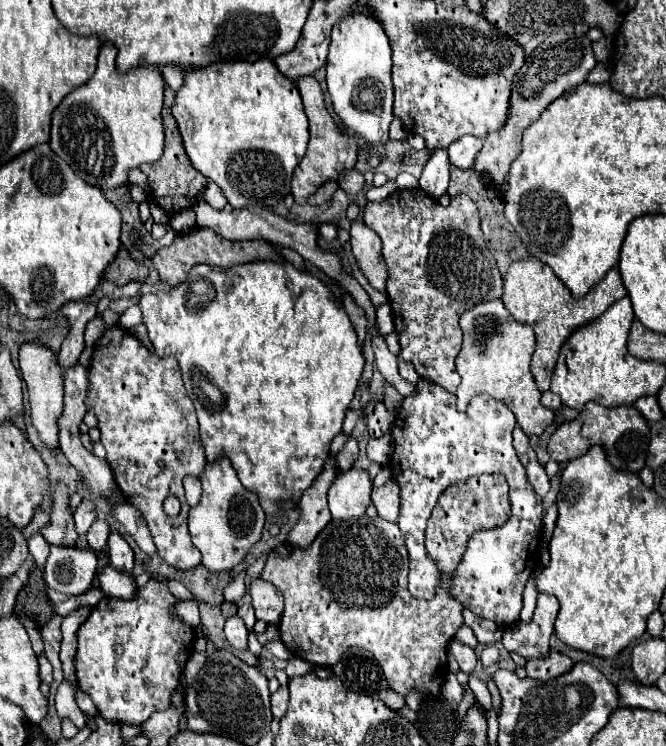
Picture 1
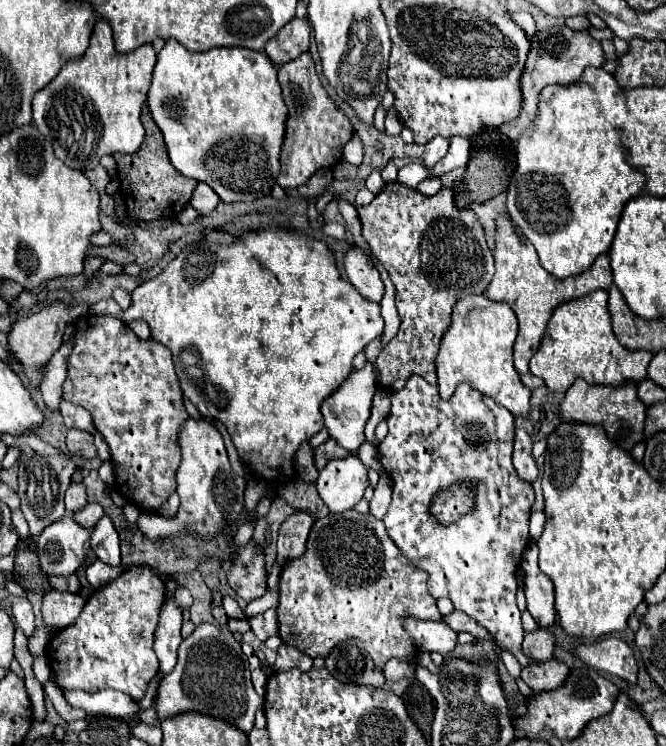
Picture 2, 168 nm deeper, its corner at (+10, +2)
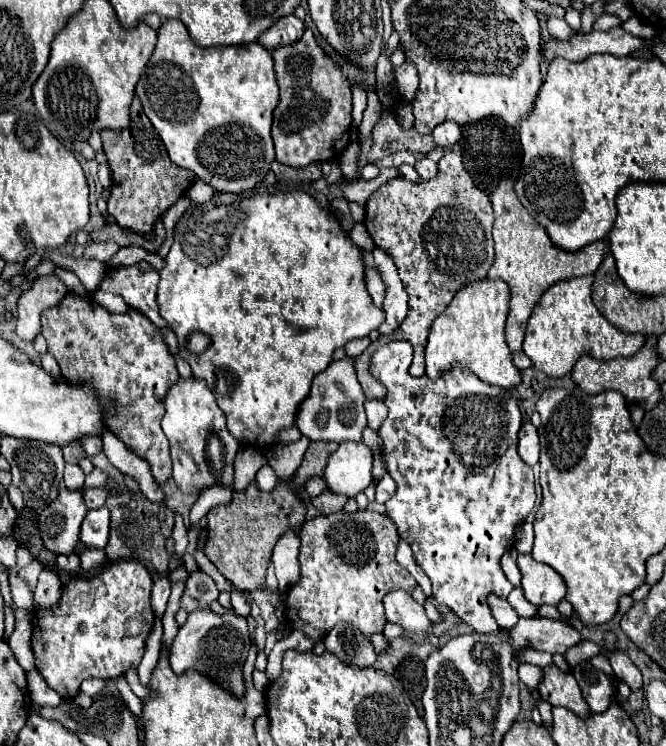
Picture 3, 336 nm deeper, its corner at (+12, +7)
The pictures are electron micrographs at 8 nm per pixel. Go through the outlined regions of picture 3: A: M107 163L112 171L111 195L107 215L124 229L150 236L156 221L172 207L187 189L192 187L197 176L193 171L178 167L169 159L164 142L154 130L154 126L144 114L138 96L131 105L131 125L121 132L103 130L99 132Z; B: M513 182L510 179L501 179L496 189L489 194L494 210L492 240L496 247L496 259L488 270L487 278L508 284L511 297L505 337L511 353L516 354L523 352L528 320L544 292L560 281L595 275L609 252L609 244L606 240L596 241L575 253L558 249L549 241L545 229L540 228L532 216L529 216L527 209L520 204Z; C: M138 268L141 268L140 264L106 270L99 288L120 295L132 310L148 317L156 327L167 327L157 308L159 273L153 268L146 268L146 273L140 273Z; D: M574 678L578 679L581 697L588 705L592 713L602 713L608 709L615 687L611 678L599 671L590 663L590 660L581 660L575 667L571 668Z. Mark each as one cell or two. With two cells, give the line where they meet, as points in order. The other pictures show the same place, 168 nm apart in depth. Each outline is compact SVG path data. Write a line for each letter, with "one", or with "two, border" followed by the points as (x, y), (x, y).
A: one
B: one
C: one
D: one

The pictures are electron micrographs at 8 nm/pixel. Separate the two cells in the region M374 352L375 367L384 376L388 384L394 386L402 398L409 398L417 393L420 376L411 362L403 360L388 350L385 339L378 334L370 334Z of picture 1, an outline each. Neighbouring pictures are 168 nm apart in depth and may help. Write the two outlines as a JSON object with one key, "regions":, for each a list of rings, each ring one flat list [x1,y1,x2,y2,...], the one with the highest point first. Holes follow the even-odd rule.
{"regions":[[[372,333,370,336,372,339,371,345,374,352,375,367,378,369,378,372,384,376,388,384,396,388,397,392,402,395,402,398,409,398,409,396,417,393,417,385,409,384,409,382,398,374,398,356,388,350,385,339,376,333]],[[397,358,398,370,400,376,404,378,409,384,417,385,420,379,419,374,415,371,414,365,411,362,403,360,402,358]]]}

